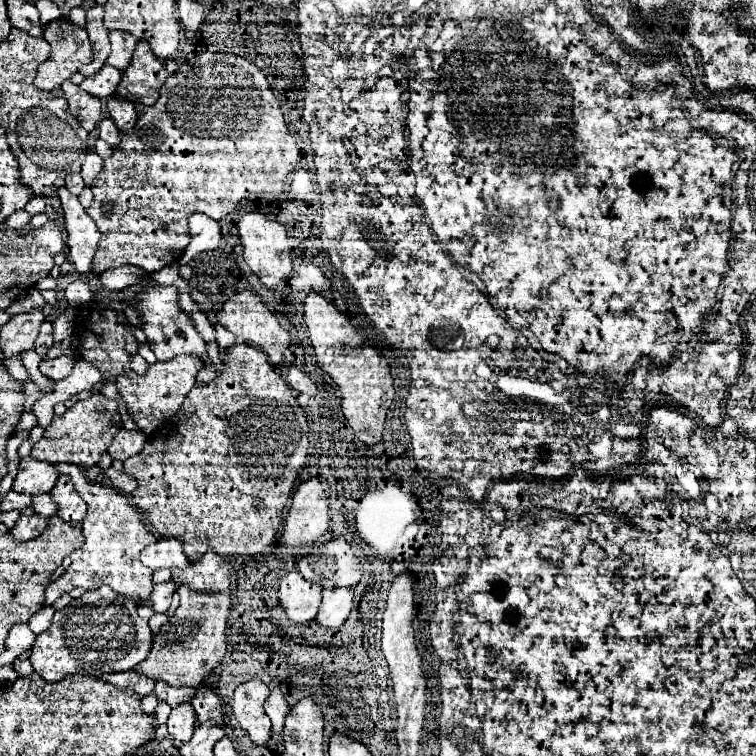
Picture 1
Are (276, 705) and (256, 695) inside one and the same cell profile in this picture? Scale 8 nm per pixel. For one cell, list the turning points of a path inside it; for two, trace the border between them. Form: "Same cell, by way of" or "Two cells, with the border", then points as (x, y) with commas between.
Two cells, with the border (271, 692), (265, 704), (265, 712), (268, 714), (268, 717), (271, 721), (272, 740)

